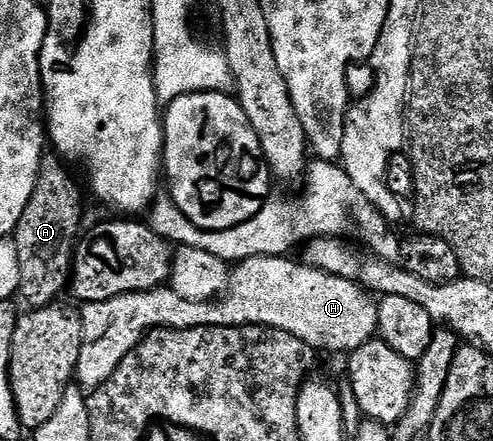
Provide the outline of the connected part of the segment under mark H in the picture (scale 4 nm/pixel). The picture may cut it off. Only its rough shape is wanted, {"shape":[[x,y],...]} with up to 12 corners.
{"shape":[[255,256],[227,291],[85,304],[76,383],[101,387],[155,328],[262,324],[352,354],[378,335],[356,280]]}

